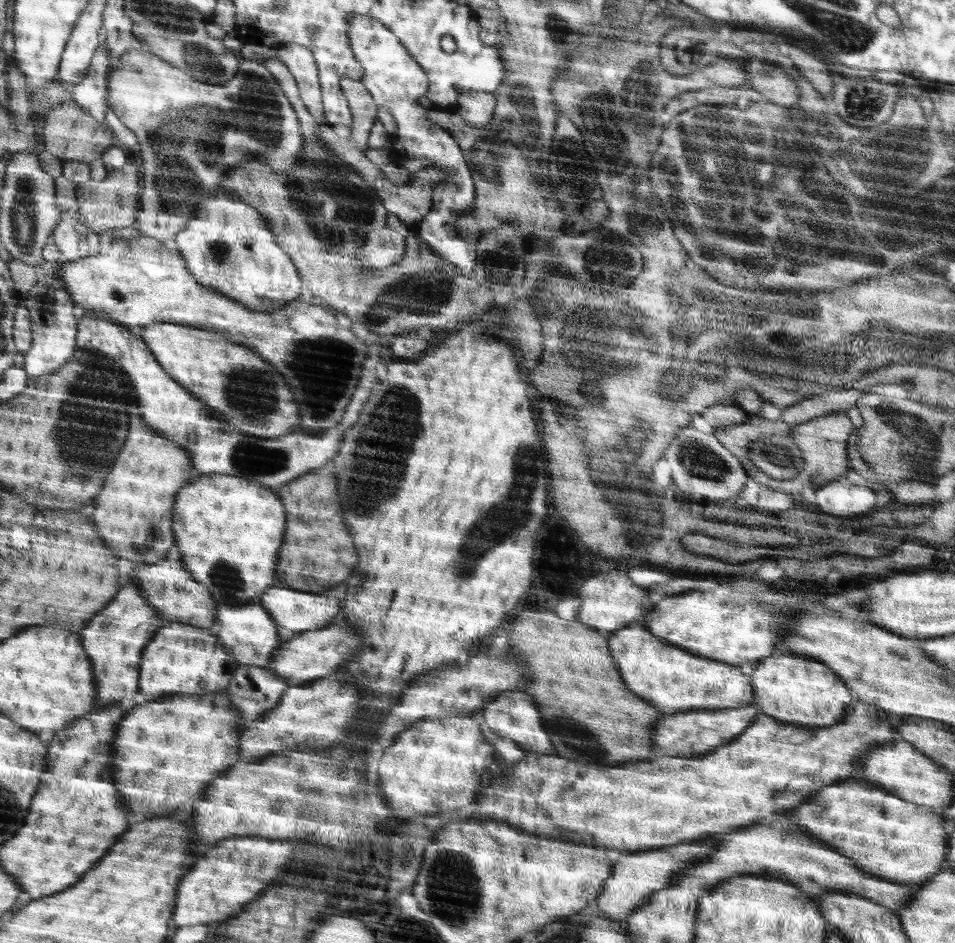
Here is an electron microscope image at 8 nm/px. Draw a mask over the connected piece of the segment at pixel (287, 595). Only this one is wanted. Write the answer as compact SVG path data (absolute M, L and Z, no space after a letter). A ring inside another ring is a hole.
M342 586L322 593L302 592L300 589L268 587L268 595L260 595L257 602L272 616L278 625L290 628L296 634L324 628L338 613L342 612Z

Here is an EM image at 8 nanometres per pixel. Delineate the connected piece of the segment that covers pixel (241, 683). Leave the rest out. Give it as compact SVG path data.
M239 665L228 693L231 693L232 708L242 716L244 722L249 723L261 719L267 710L272 710L281 701L280 697L288 687L285 680L267 667Z

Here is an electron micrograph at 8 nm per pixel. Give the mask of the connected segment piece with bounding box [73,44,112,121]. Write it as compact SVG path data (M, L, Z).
M104 44L96 53L88 76L75 88L73 102L88 109L98 120L106 121L109 102L110 50Z

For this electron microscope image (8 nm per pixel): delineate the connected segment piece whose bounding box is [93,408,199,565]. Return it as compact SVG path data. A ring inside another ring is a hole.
M140 408L132 412L132 436L128 448L116 460L116 468L98 496L94 520L100 524L100 532L120 556L130 558L137 564L153 565L166 558L174 545L175 508L179 492L192 482L199 473L196 471L191 453L182 444L174 444L158 436L140 416Z

